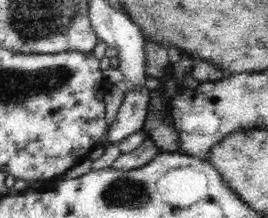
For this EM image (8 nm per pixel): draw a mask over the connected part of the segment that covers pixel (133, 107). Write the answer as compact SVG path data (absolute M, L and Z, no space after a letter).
M148 88L126 93L115 120L107 130L107 140L104 143L107 141L116 142L118 145L124 138L142 129L144 122L146 122L146 116L148 116L150 102L151 92Z

